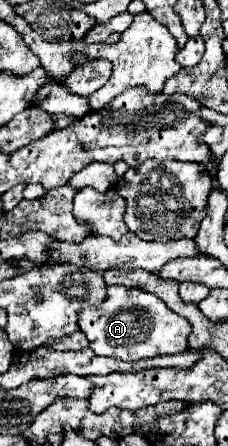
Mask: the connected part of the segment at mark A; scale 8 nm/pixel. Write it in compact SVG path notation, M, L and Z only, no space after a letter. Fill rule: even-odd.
M106 286L106 300L100 306L84 308L78 314L78 326L90 340L90 348L96 356L134 362L154 356L174 356L188 350L190 322L166 308L164 300L140 288Z

